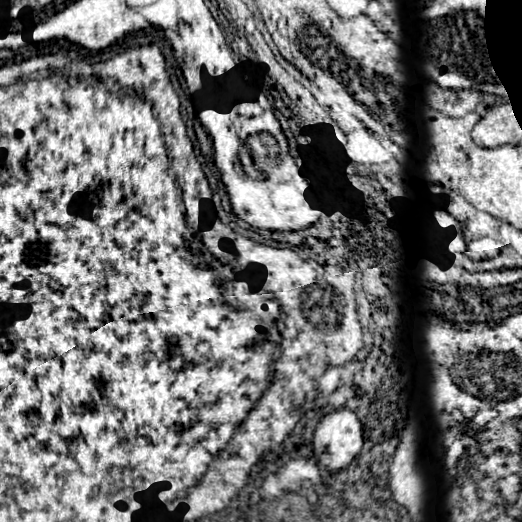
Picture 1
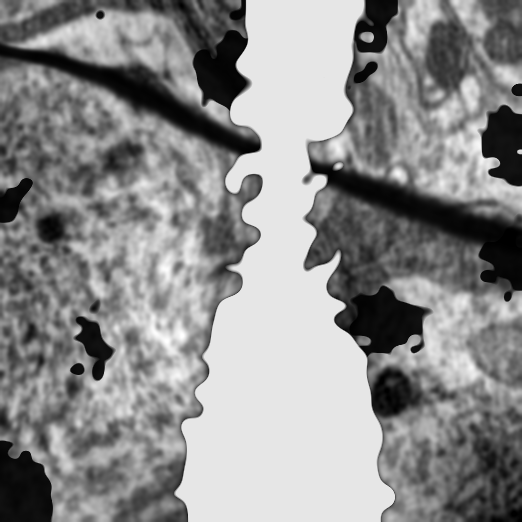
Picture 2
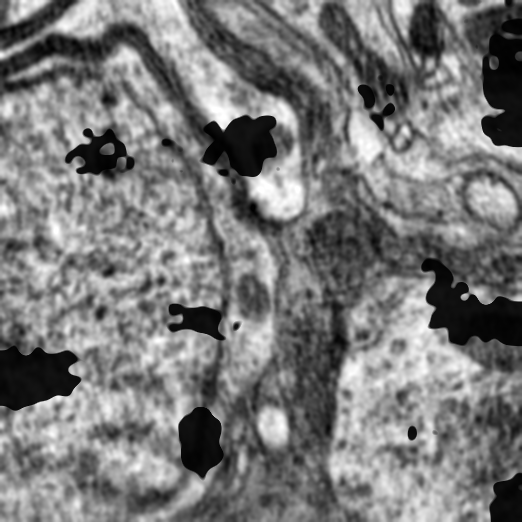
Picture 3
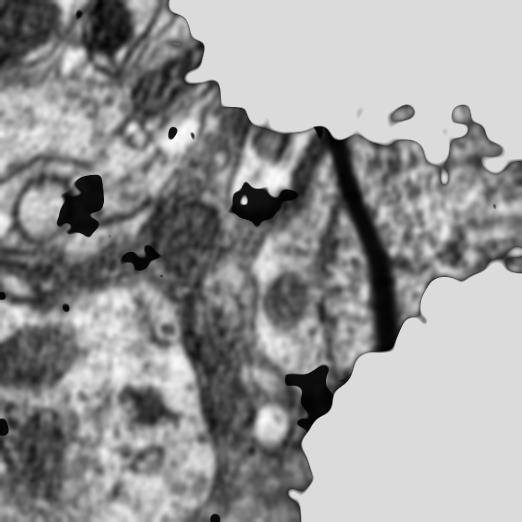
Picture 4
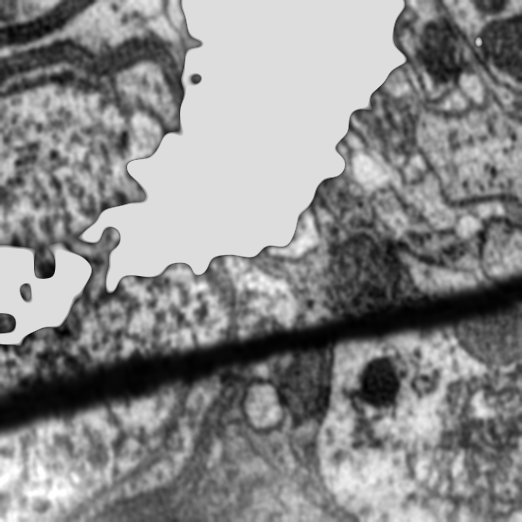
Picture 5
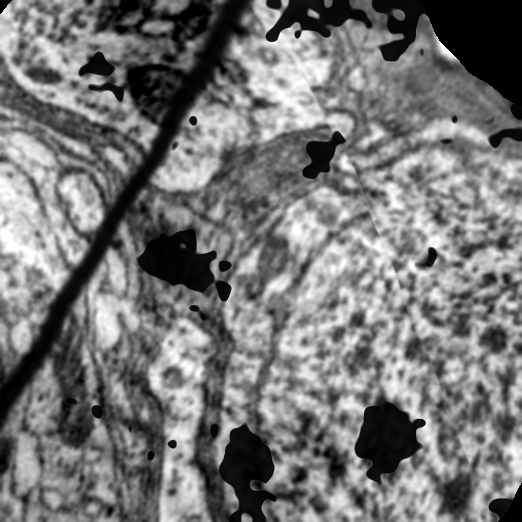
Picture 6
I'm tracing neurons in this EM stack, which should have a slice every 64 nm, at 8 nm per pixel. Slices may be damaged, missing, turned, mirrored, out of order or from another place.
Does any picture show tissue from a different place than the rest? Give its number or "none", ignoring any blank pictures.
none

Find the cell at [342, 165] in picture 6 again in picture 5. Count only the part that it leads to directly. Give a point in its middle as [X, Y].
[264, 406]

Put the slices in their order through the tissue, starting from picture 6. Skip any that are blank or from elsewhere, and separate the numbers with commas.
6, 3, 4, 5, 1, 2

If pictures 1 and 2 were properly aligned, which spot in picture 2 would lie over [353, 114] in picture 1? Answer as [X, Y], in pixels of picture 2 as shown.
[343, 144]

